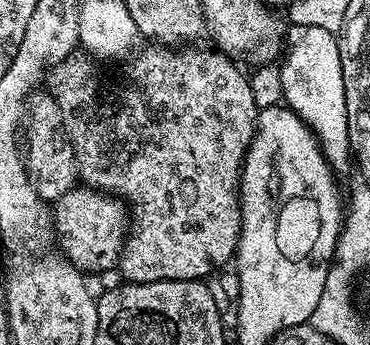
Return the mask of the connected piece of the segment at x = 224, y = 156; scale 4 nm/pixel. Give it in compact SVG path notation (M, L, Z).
M158 44L148 45L148 50L140 49L135 58L135 82L128 86L119 86L111 90L99 102L99 78L87 66L79 66L75 70L74 57L67 58L51 67L45 78L46 93L53 96L57 108L63 117L63 130L71 143L71 151L75 153L75 168L77 178L84 187L103 191L106 194L118 196L131 205L131 227L121 253L119 270L128 281L137 283L155 283L161 280L193 279L200 281L217 268L230 263L235 257L239 241L239 178L243 175L243 157L251 147L255 135L255 122L259 118L259 105L253 100L251 79L246 73L238 70L236 63L228 55L218 49L195 50L199 48L164 48Z

